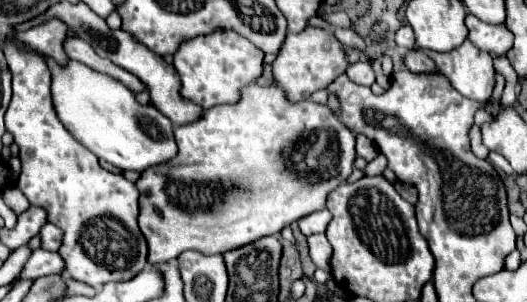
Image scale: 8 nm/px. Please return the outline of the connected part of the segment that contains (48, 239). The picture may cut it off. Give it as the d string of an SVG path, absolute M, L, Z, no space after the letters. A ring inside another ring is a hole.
M45 224L41 228L41 248L45 250L59 250L61 242L63 242L63 230L59 230L59 226L53 226L53 224Z

